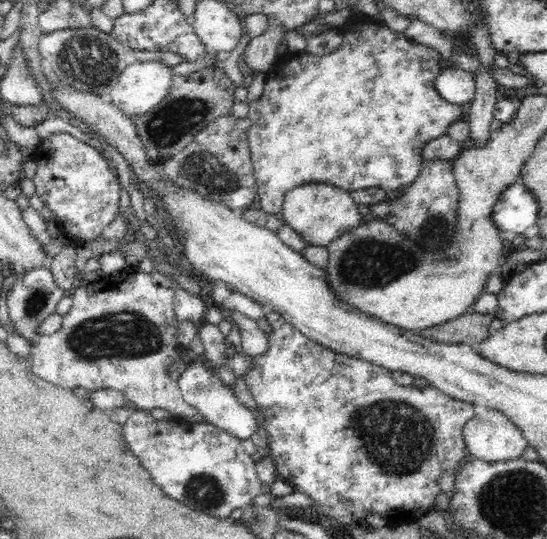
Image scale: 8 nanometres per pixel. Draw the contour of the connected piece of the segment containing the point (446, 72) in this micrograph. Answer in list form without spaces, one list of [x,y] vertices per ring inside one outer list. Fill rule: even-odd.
[[[445,67],[441,73],[437,74],[434,85],[437,93],[445,99],[457,105],[463,105],[474,98],[476,84],[475,75],[462,69]]]

